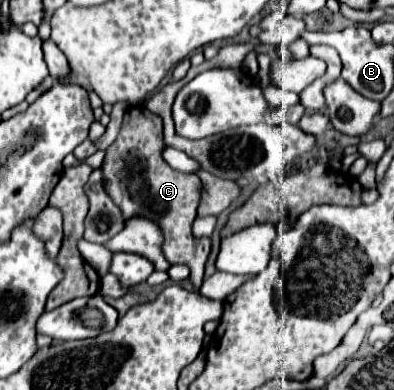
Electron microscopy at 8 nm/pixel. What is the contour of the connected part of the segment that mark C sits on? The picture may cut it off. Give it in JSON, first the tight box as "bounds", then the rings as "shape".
{"bounds":[102,107,210,287],"shape":[[[130,107],[124,115],[124,125],[120,131],[118,141],[108,147],[106,151],[106,159],[102,163],[102,171],[104,171],[104,187],[108,191],[108,195],[120,205],[120,209],[134,209],[136,213],[144,213],[146,217],[154,219],[164,235],[164,255],[166,259],[174,265],[174,263],[184,263],[190,267],[190,279],[196,287],[202,285],[204,279],[204,269],[206,269],[206,261],[210,255],[210,241],[196,241],[196,237],[192,235],[192,223],[196,219],[196,207],[200,203],[200,191],[202,191],[202,183],[196,175],[184,175],[176,169],[172,169],[164,159],[162,159],[162,147],[164,147],[164,125],[162,119],[156,117],[154,113],[150,113],[146,107]]]}

